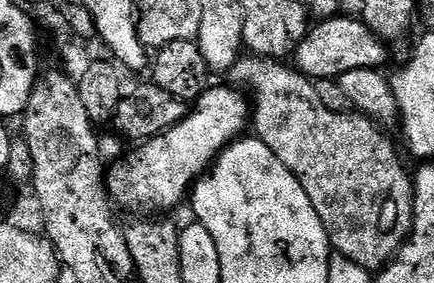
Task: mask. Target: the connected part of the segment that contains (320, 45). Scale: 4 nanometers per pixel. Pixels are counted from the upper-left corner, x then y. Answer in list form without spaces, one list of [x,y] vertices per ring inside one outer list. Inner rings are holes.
[[[335,16],[315,21],[310,27],[310,33],[299,44],[292,55],[293,65],[301,74],[311,80],[319,78],[331,78],[338,80],[342,74],[353,69],[382,68],[386,62],[387,43],[377,38],[361,17],[342,18]]]

